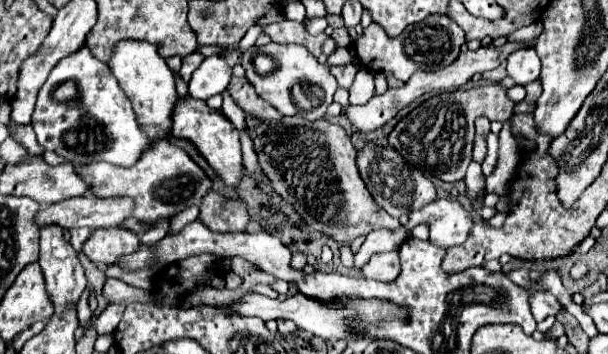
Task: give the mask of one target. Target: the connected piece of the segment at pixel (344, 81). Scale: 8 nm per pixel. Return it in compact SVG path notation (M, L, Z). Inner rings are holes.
M353 63L349 65L343 65L343 67L329 67L331 69L331 75L337 79L337 83L343 87L343 89L349 89L353 79L355 79L355 73L357 73L357 67Z

